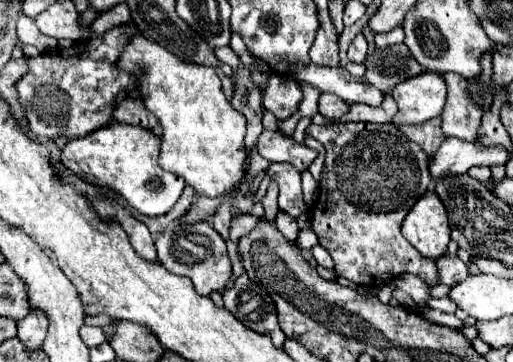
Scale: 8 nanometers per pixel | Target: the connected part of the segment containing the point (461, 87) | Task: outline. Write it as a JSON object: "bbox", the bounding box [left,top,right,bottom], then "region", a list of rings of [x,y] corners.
{"bbox":[440,73,482,141],"region":[[[446,73],[444,79],[448,85],[448,101],[440,117],[442,117],[442,129],[446,137],[476,141],[482,111],[466,95],[468,79],[454,73]]]}

